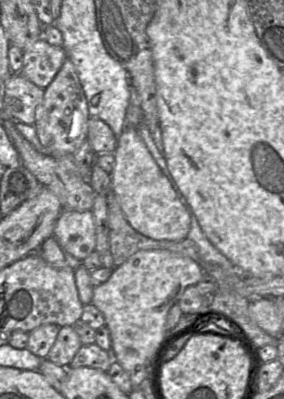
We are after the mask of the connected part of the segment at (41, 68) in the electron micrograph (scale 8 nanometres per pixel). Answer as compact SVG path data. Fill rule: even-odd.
M38 39L34 43L27 45L23 50L23 66L19 72L21 76L45 89L51 81L54 79L55 75L61 68L65 59L67 58L66 52L63 47L53 46Z

